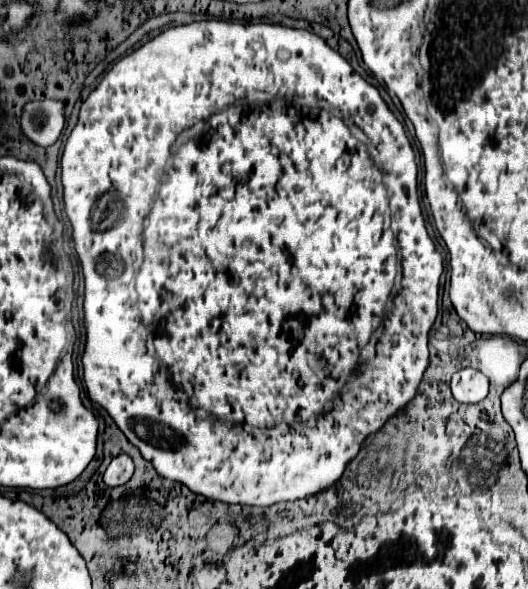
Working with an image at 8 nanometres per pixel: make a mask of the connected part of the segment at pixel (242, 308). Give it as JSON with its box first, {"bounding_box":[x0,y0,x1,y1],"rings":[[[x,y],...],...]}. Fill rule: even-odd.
{"bounding_box":[63,19,444,507],"rings":[[[209,19],[209,21],[194,21],[189,23],[189,25],[181,25],[181,27],[171,27],[171,29],[165,29],[163,33],[159,33],[155,39],[147,41],[145,45],[141,45],[139,49],[135,49],[133,53],[129,53],[127,57],[123,57],[119,63],[115,63],[115,67],[103,77],[103,81],[97,85],[97,89],[85,99],[85,103],[81,105],[81,111],[79,111],[79,121],[75,125],[75,129],[71,131],[71,137],[67,139],[67,145],[65,145],[65,151],[63,151],[63,195],[65,195],[65,211],[67,211],[67,217],[73,225],[73,239],[75,239],[75,249],[77,249],[77,255],[79,255],[79,261],[81,261],[81,269],[83,269],[83,275],[85,275],[85,325],[87,325],[87,345],[85,345],[85,353],[83,353],[83,377],[85,377],[85,385],[87,385],[87,393],[89,397],[99,403],[101,407],[105,407],[109,411],[109,415],[113,417],[113,421],[117,423],[117,427],[125,433],[125,437],[141,451],[141,455],[153,463],[155,471],[159,475],[163,475],[165,479],[171,479],[171,481],[179,481],[183,485],[187,485],[193,493],[199,493],[199,495],[205,495],[207,499],[213,499],[213,501],[225,501],[225,503],[241,503],[241,505],[259,505],[259,507],[269,507],[273,503],[279,503],[279,501],[295,501],[295,499],[303,499],[307,495],[315,495],[323,489],[327,489],[329,485],[333,485],[335,481],[339,481],[339,477],[343,475],[345,471],[345,465],[359,453],[359,447],[363,443],[363,439],[375,431],[379,431],[383,427],[383,423],[393,417],[399,409],[403,409],[411,397],[415,397],[417,393],[417,387],[421,383],[421,377],[429,365],[429,351],[427,351],[427,333],[431,329],[431,325],[435,323],[435,317],[437,317],[437,289],[439,289],[439,277],[444,270],[443,259],[441,254],[437,251],[433,240],[430,238],[426,222],[423,218],[418,188],[417,188],[417,163],[415,161],[415,154],[413,153],[412,146],[409,145],[407,137],[405,137],[405,131],[403,131],[402,123],[389,111],[389,107],[385,105],[385,101],[381,99],[381,95],[378,89],[369,83],[365,83],[355,71],[353,67],[337,53],[333,51],[321,37],[309,33],[305,29],[295,29],[291,27],[283,27],[281,24],[271,24],[271,23],[248,23],[243,24],[241,22],[225,21],[220,19]],[[253,91],[259,91],[261,97],[259,101],[249,101],[251,93]],[[195,121],[209,121],[205,125],[205,131],[201,133],[201,137],[195,137],[195,139],[187,140],[185,145],[177,145],[177,137],[189,129],[189,127],[195,127]],[[387,187],[389,193],[393,195],[390,196],[390,208],[392,215],[397,221],[397,235],[393,237],[393,231],[391,231],[391,217],[389,217],[389,197],[387,197]],[[397,251],[401,253],[401,271],[403,271],[403,277],[401,277],[401,287],[397,291],[397,295],[393,298],[392,306],[387,311],[387,317],[385,317],[385,303],[391,295],[391,289],[393,289],[393,281],[395,281],[395,275],[397,275]],[[383,323],[383,333],[377,341],[377,351],[375,351],[375,357],[367,363],[363,363],[357,371],[357,375],[351,379],[351,373],[357,365],[357,351],[361,345],[365,345],[371,337],[371,333]],[[339,391],[339,413],[325,413],[327,411],[327,401],[331,401]]]}

